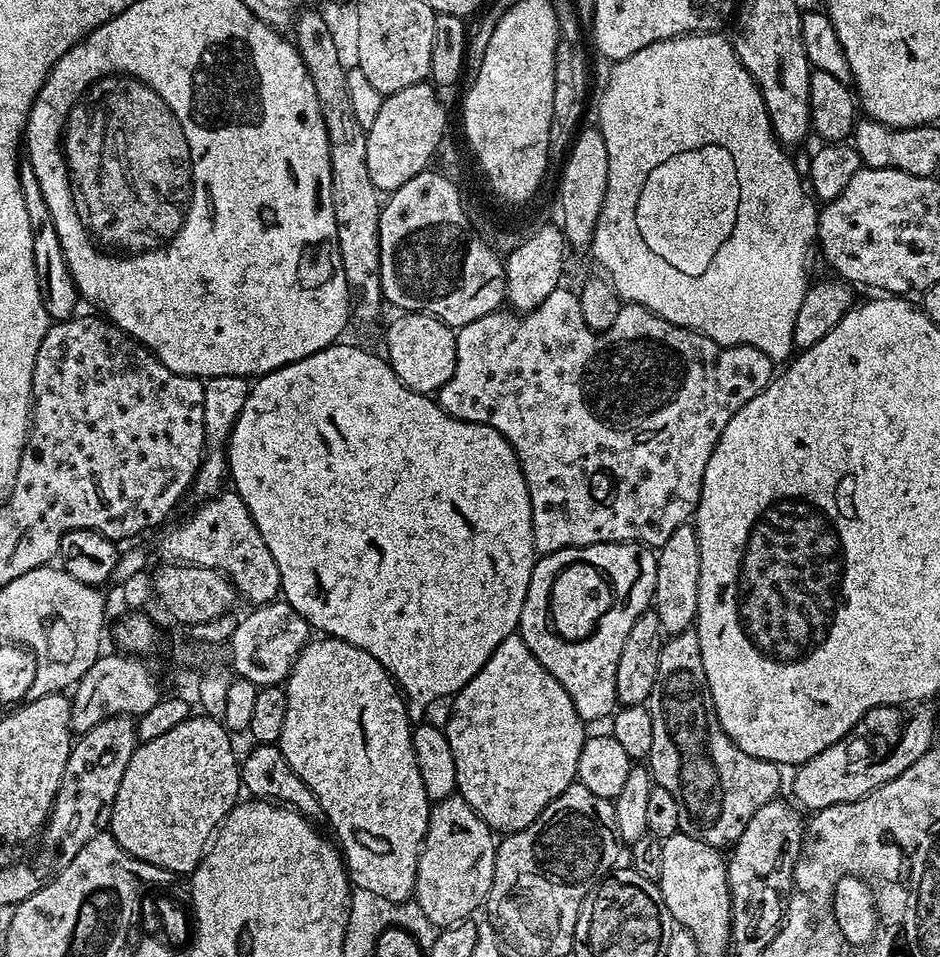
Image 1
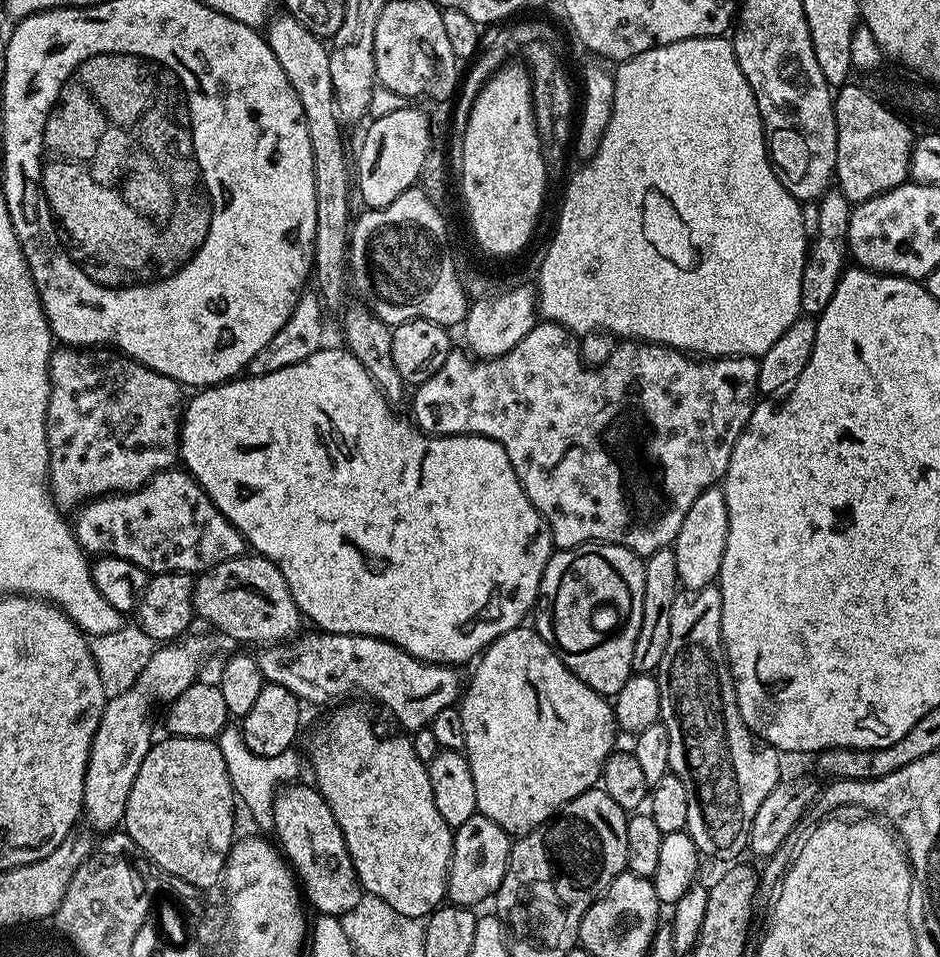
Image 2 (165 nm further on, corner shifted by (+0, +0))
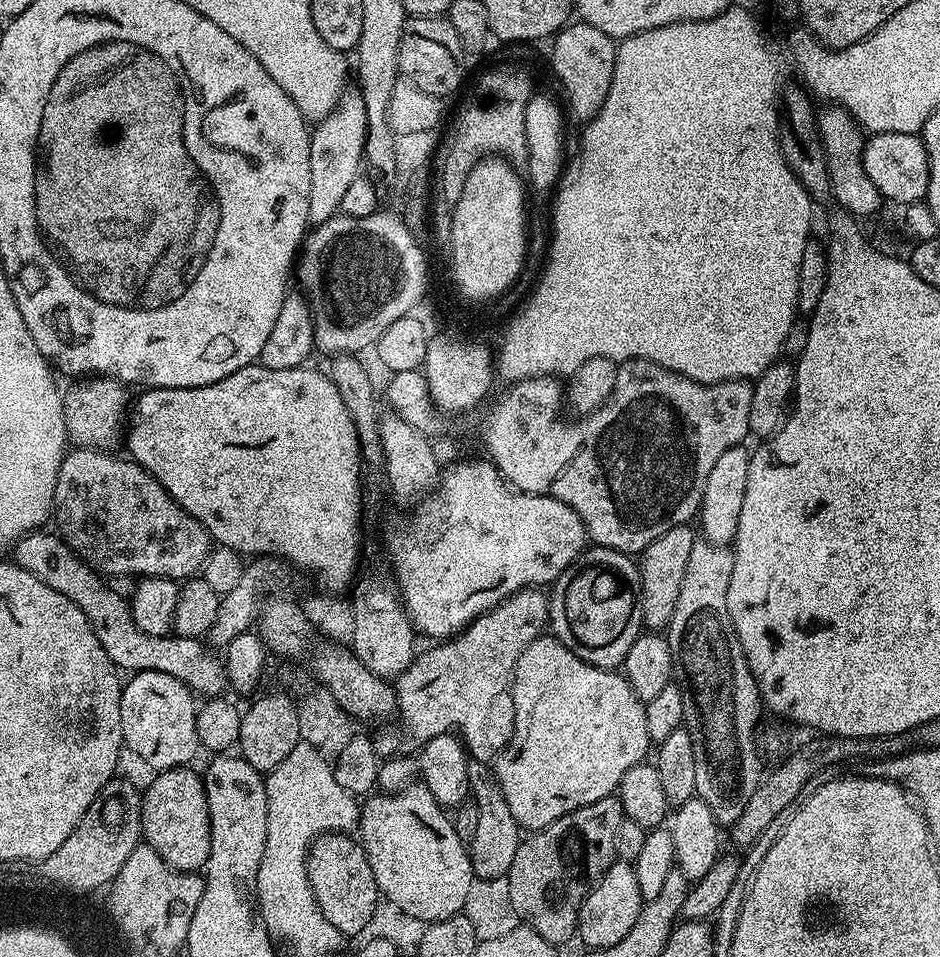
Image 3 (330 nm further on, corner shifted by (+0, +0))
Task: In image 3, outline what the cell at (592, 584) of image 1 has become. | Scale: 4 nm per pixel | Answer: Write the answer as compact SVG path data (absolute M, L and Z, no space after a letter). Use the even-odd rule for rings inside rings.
M592 546L576 563L564 571L550 588L550 628L557 640L566 645L582 662L596 668L616 670L621 667L634 642L642 635L640 609L640 569L631 555L615 552L613 548Z

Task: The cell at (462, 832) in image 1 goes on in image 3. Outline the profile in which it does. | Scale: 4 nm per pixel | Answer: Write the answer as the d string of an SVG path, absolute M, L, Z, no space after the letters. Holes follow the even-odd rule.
M469 759L467 780L478 810L478 830L474 833L470 845L472 871L482 880L507 877L510 862L514 862L514 854L518 854L518 846L522 839L520 824L514 818L514 814L510 814L510 806L506 806L506 798L496 781L495 771L487 761Z

